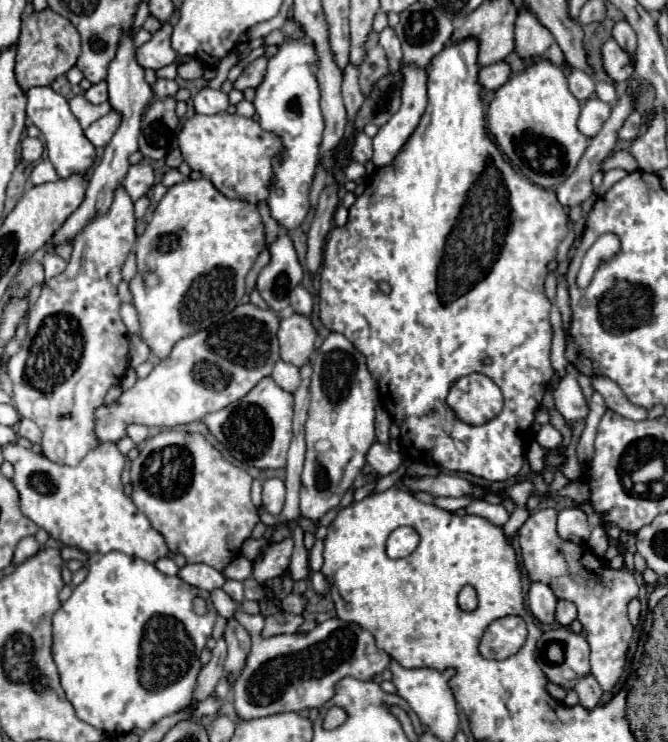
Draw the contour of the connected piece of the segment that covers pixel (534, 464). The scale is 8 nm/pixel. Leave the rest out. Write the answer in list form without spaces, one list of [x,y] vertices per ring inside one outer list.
[[[533,441],[532,444],[530,444],[528,454],[526,454],[526,460],[528,460],[532,472],[540,472],[540,470],[546,466],[546,464],[544,464],[544,462],[546,462],[546,450],[536,441]]]

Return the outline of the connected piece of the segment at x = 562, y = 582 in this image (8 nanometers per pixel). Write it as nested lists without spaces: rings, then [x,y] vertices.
[[[542,508],[532,512],[520,528],[522,560],[528,570],[530,582],[548,584],[558,598],[572,600],[578,606],[578,618],[582,622],[582,636],[590,644],[592,674],[600,682],[602,690],[612,690],[622,674],[626,662],[626,650],[632,640],[634,628],[628,620],[628,602],[638,596],[638,584],[626,570],[610,570],[602,566],[588,548],[566,542],[556,534],[556,510]]]

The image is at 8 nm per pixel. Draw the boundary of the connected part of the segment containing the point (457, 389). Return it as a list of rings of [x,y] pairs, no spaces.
[[[468,374],[452,384],[446,402],[460,420],[484,424],[502,410],[504,398],[500,388],[488,376]]]

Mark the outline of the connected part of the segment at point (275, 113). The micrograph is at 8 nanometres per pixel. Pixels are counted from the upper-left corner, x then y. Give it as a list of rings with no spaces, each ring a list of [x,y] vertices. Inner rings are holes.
[[[288,40],[280,44],[276,56],[268,60],[268,70],[262,84],[256,88],[254,108],[260,118],[260,126],[278,134],[284,142],[284,162],[280,166],[280,154],[274,158],[274,188],[268,198],[272,216],[284,228],[296,228],[302,224],[310,204],[308,194],[302,194],[300,188],[310,184],[318,164],[318,146],[322,140],[322,112],[320,112],[320,86],[316,80],[318,52],[312,40]],[[276,190],[282,190],[278,196]]]

